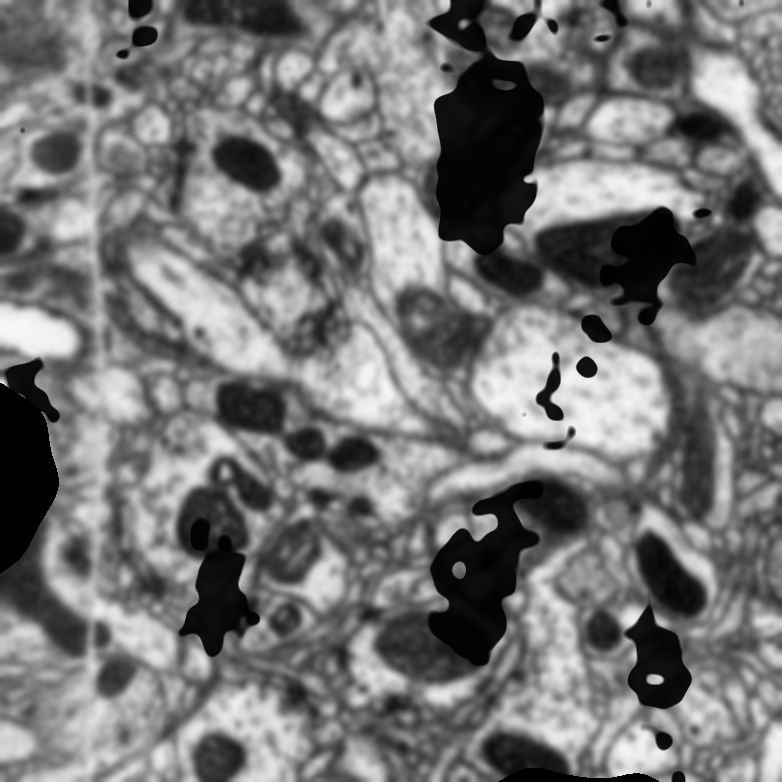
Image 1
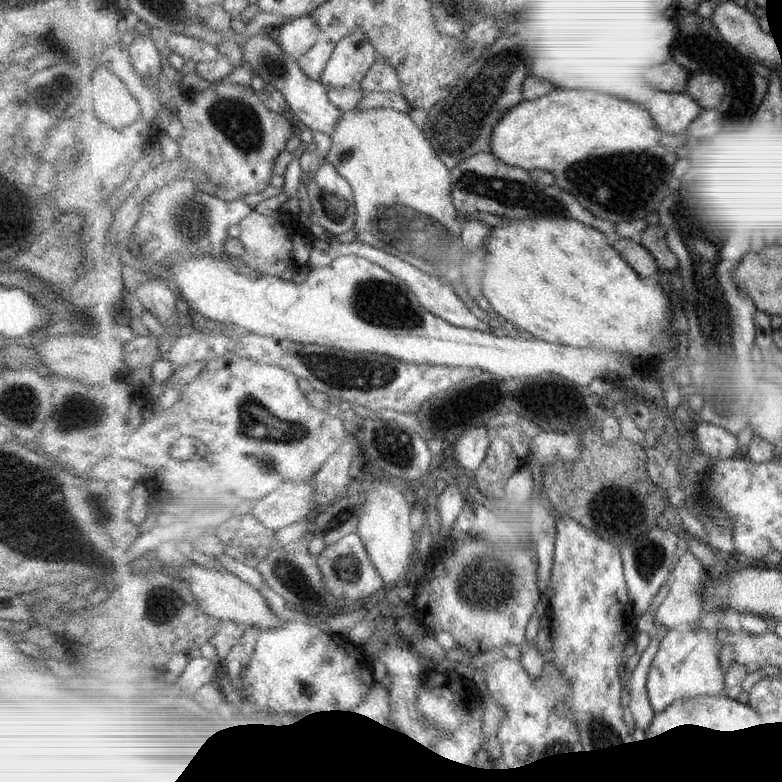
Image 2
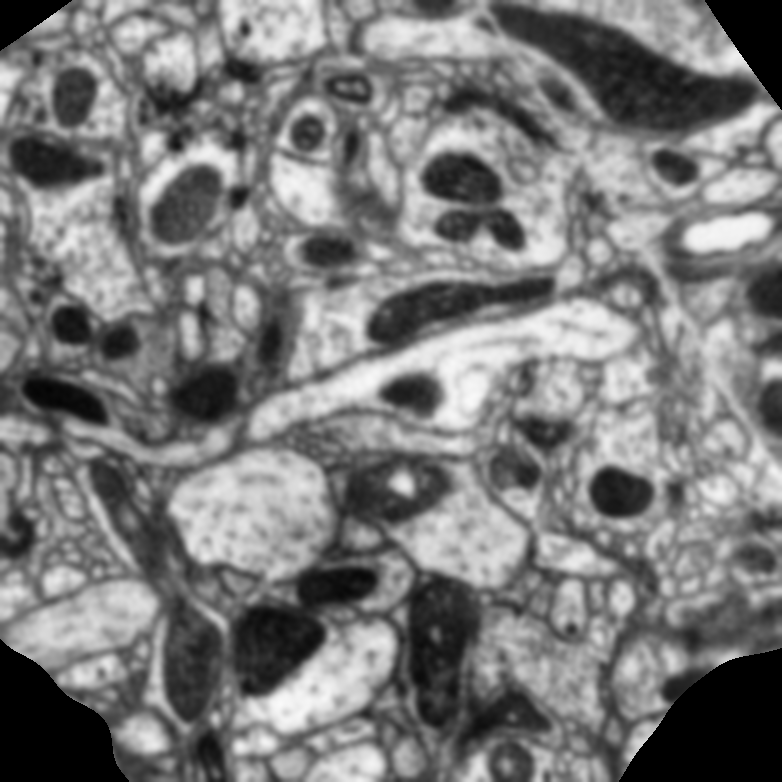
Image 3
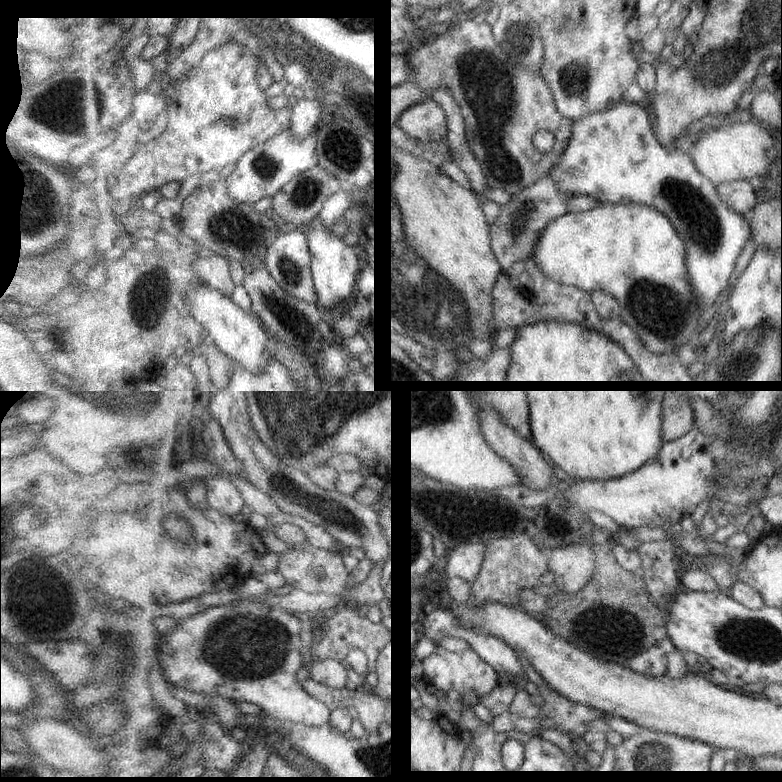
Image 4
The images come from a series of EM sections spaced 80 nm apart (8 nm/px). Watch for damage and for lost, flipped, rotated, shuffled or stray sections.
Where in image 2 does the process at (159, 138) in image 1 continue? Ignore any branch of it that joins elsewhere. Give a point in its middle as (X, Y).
(145, 57)

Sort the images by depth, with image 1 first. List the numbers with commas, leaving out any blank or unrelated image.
1, 3, 2, 4

